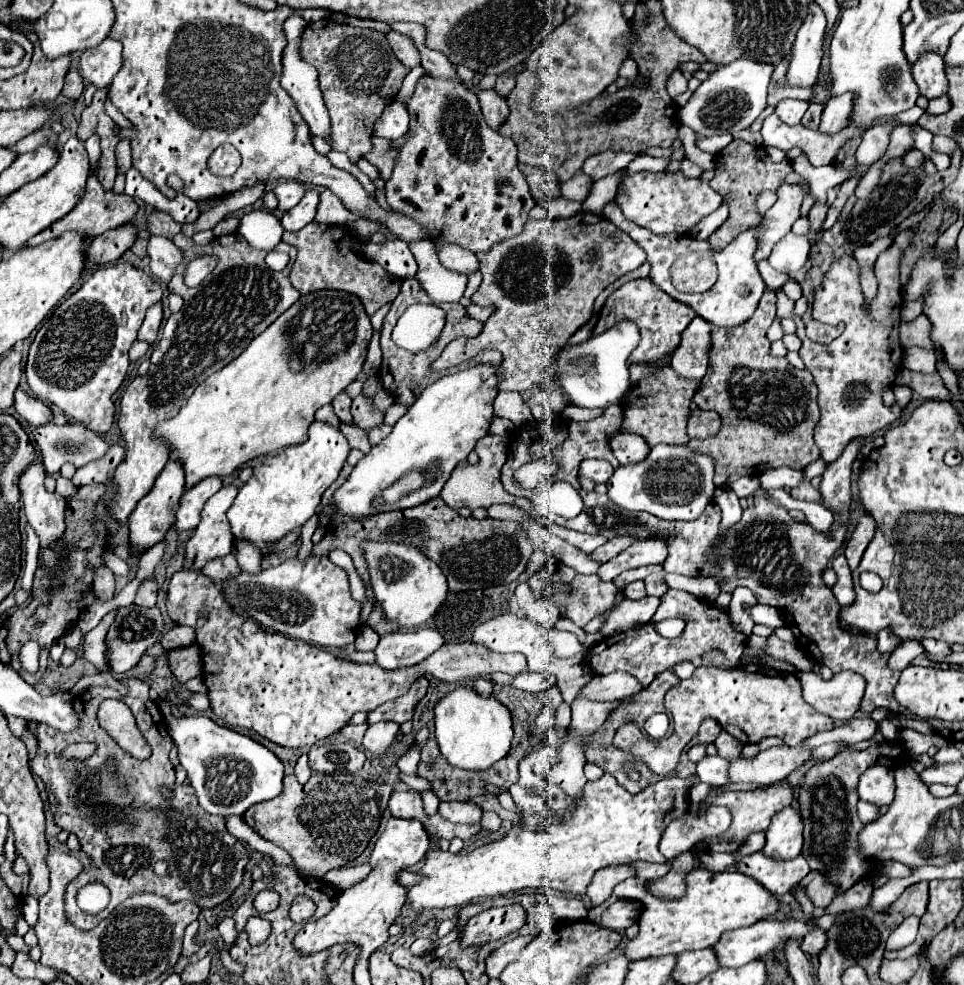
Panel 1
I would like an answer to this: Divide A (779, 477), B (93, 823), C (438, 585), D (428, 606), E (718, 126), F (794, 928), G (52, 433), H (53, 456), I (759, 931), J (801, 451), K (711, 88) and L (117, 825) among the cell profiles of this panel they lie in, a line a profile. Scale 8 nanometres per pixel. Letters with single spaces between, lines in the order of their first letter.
A
B L
C D
E K
F I
G H
J

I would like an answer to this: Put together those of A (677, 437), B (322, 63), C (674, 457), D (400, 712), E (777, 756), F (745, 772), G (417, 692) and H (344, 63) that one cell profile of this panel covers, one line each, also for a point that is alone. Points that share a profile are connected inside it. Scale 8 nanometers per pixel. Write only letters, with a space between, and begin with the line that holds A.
A
B H
C
D G
E F

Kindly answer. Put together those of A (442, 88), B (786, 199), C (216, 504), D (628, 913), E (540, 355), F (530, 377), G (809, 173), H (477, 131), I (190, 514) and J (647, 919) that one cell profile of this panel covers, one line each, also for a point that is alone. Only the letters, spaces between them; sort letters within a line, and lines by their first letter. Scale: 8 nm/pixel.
A H
B
C
D
E F
G
I
J

